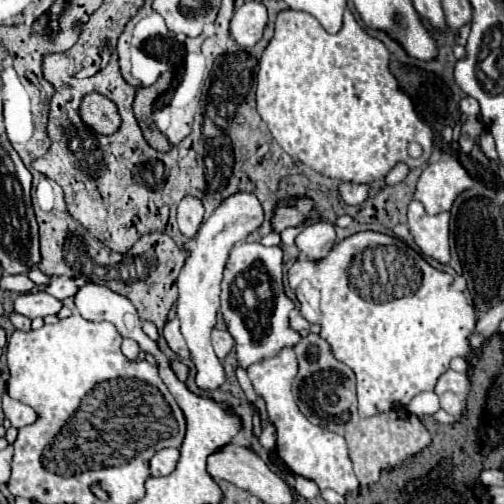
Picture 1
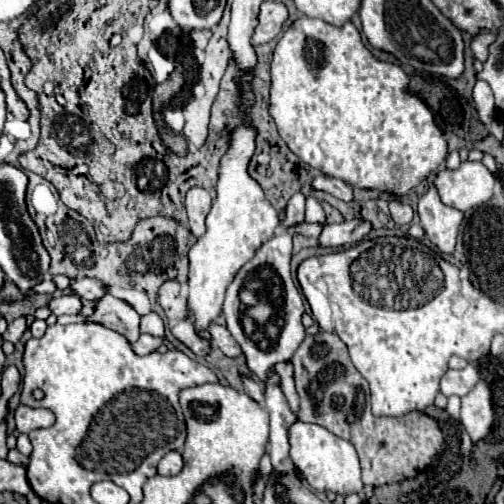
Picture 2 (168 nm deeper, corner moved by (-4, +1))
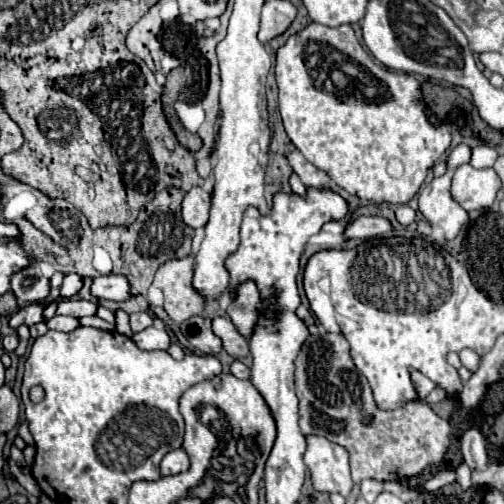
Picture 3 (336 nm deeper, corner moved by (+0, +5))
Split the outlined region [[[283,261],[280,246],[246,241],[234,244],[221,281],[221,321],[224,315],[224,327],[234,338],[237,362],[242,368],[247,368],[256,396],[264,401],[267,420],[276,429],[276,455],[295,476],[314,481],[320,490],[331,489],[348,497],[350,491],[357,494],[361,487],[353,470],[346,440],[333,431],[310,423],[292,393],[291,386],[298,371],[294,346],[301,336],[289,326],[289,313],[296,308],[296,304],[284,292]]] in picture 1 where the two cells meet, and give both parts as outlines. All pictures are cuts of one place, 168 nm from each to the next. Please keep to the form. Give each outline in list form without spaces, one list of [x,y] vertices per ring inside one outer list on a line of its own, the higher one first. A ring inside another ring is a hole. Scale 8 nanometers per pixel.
[[[237,242],[230,251],[223,270],[220,294],[220,317],[224,315],[224,327],[234,338],[237,362],[242,368],[257,363],[267,357],[274,357],[286,345],[296,346],[301,336],[289,326],[289,313],[296,304],[285,295],[282,281],[283,252],[280,246],[265,246],[260,242]]]
[[[286,345],[274,357],[267,357],[249,365],[247,375],[256,396],[263,399],[267,420],[276,429],[274,452],[286,464],[288,471],[314,481],[319,489],[331,489],[339,495],[348,497],[350,491],[357,494],[361,489],[353,470],[346,440],[341,435],[313,425],[300,411],[292,393],[292,383],[298,371],[297,355],[294,346]]]

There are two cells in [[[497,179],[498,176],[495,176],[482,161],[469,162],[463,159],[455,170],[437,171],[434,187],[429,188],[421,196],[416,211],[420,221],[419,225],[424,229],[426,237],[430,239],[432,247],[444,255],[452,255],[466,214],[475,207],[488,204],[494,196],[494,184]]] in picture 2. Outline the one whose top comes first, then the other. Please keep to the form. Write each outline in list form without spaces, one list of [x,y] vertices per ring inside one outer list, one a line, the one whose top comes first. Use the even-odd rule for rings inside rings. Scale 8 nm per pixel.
[[[466,159],[455,170],[437,171],[434,187],[437,188],[442,202],[466,213],[488,204],[494,196],[495,176],[481,162],[469,162]]]
[[[435,187],[429,188],[417,205],[419,225],[430,239],[432,247],[444,255],[452,255],[457,243],[456,238],[467,213],[444,204]]]

